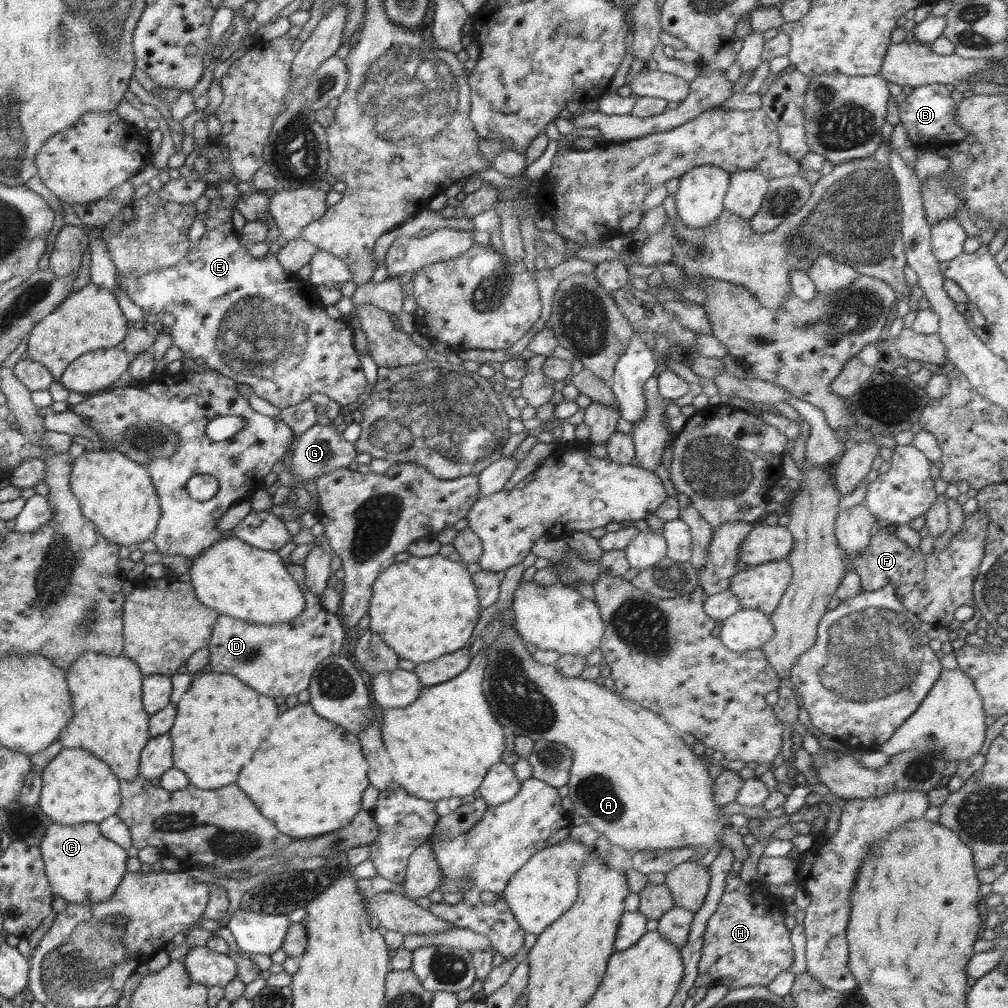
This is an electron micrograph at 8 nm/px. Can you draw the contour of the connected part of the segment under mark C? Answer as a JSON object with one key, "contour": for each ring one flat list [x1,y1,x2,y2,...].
{"contour":[[52,821,39,846,54,895,72,904,102,904,112,898,126,871,127,850,102,836,96,823,66,826]]}

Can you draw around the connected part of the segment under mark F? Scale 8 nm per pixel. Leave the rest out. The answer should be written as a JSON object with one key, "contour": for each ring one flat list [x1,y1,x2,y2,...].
{"contour":[[979,508,964,519,961,531,952,537,950,545,946,549,942,551,934,549,932,554,922,553,919,548,911,549,906,543,898,539,896,534,887,533,884,529,876,529,869,540,868,546,853,559,846,559,845,565,848,570,852,570,858,574,863,591,878,590,879,588,892,585,895,588,898,600,904,605,904,608,914,613,926,627,941,627,950,632,956,632,956,630,962,628,968,633,975,633,978,622,983,618,981,611,976,610,973,618,968,620,968,622,956,620,954,612,956,612,959,606,974,606,973,582,978,576,985,546,987,546,985,538,988,521,988,515]]}

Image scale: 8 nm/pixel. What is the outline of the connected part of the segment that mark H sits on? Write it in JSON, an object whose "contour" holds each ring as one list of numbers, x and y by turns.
{"contour":[[729,873,725,889,716,910,709,916,703,936,698,972,710,974,713,984,721,984,729,989,741,986,768,986,775,976,790,969,794,960,790,931,784,924,785,910,780,904,779,895,765,888,760,881,746,883,739,874]]}

